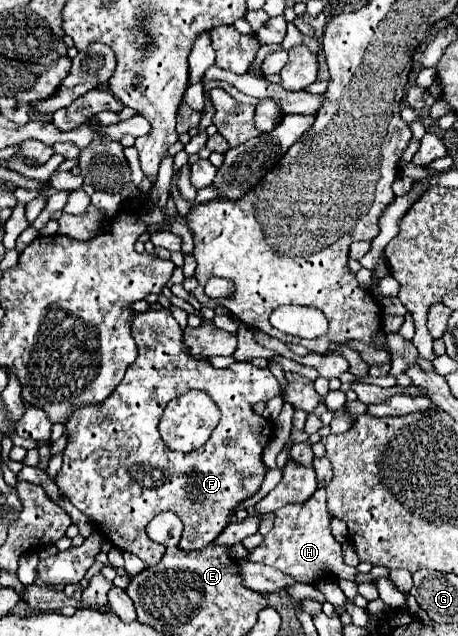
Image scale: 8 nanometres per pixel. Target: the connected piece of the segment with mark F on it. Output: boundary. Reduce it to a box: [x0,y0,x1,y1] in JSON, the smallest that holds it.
[56,310,280,566]

